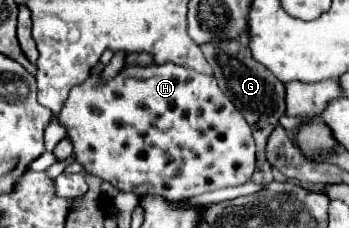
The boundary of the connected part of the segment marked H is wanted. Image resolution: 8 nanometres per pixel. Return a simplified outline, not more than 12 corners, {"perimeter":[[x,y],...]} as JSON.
{"perimeter":[[91,74],[61,110],[83,172],[195,198],[245,184],[249,124],[213,76]]}

